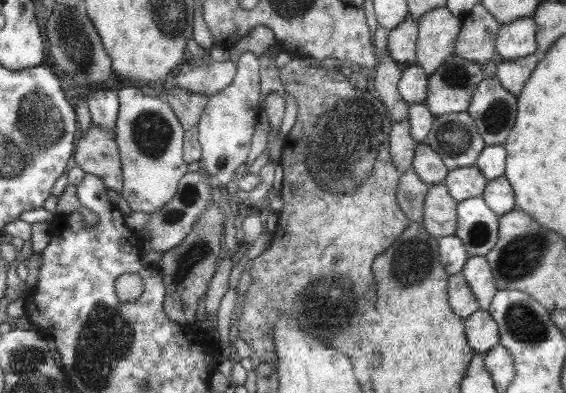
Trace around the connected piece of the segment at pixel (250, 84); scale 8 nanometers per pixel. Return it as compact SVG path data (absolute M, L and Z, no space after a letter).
M246 51L237 60L237 73L232 84L210 96L199 120L199 143L203 147L203 156L190 164L190 171L205 168L218 184L228 184L232 180L236 169L247 163L257 116L261 112L260 99L260 61L254 53Z

